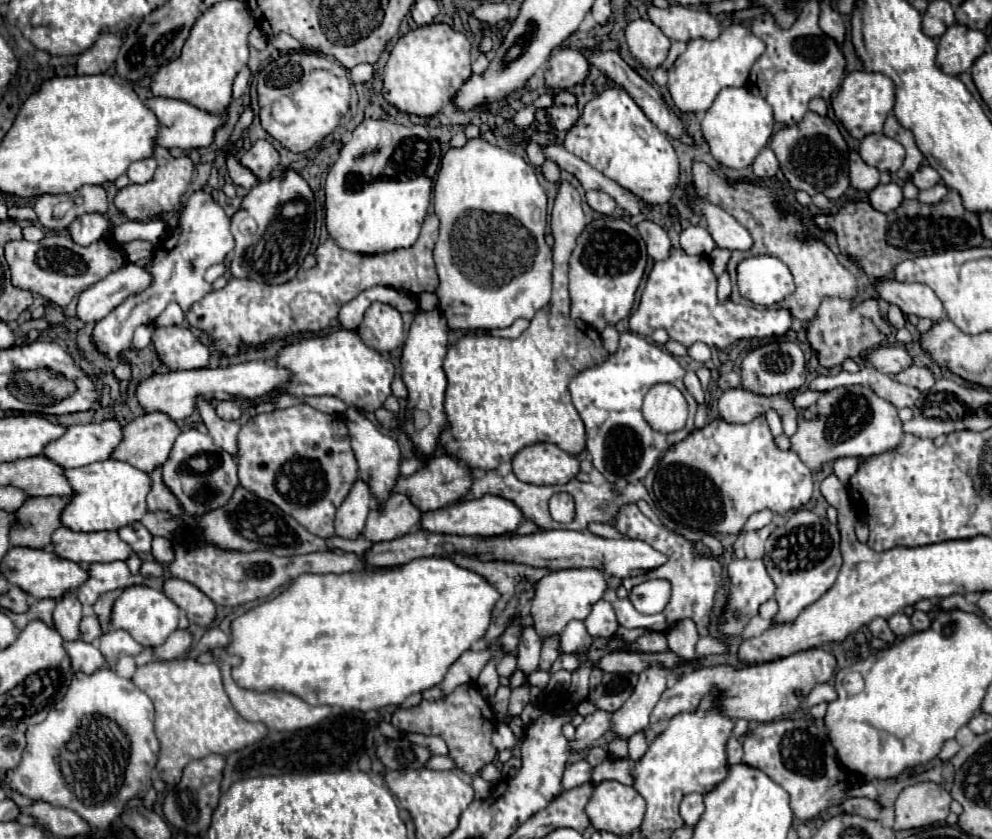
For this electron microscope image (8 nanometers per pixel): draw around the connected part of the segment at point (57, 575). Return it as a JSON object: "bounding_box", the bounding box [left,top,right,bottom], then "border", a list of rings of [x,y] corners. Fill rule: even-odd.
{"bounding_box":[3,547,89,599],"border":[[[11,547],[3,561],[5,577],[19,585],[35,599],[61,599],[65,593],[79,589],[87,579],[89,571],[69,559],[57,557],[51,549],[29,549],[29,547]]]}

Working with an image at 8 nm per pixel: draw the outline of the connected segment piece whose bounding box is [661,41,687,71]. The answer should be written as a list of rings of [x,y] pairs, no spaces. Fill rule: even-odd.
[[[673,41],[673,43],[671,43],[671,49],[669,49],[669,55],[667,55],[667,59],[665,59],[665,63],[663,63],[661,67],[663,67],[665,71],[669,71],[671,65],[675,63],[675,59],[685,51],[685,47],[687,47],[687,45],[681,43],[681,41]]]

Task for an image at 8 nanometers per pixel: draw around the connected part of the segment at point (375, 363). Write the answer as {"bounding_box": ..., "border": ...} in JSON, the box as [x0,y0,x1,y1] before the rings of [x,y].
{"bounding_box":[279,329,395,413],"border":[[[339,329],[325,337],[307,337],[295,345],[287,345],[279,351],[279,365],[291,369],[295,377],[281,387],[285,393],[299,397],[307,395],[333,395],[351,407],[373,413],[383,407],[383,401],[391,395],[391,381],[395,375],[393,365],[385,363],[383,357],[363,345],[355,331]]]}

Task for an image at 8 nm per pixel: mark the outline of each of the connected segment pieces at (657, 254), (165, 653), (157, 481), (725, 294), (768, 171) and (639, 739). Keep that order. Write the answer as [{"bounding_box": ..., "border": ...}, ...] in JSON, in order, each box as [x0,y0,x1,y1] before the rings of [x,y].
[{"bounding_box":[637,221,671,261],"border":[[[641,221],[637,225],[641,237],[645,239],[647,243],[647,253],[655,259],[655,261],[663,261],[667,259],[667,255],[671,255],[671,241],[667,237],[667,233],[657,225],[657,223],[651,223],[651,221]]]},{"bounding_box":[153,629,193,661],"border":[[[177,629],[173,631],[167,641],[163,645],[157,645],[153,647],[153,653],[155,653],[155,661],[173,661],[173,659],[179,659],[185,651],[191,651],[193,647],[193,635],[191,631],[187,629]]]},{"bounding_box":[147,469,183,517],"border":[[[155,469],[151,473],[151,479],[153,479],[153,487],[151,487],[151,493],[147,495],[147,505],[149,505],[149,511],[157,511],[157,509],[165,509],[169,511],[171,515],[175,517],[183,517],[183,511],[181,511],[181,505],[177,503],[177,499],[169,493],[169,489],[163,485],[161,481],[161,473],[159,469]]]},{"bounding_box":[717,273,731,303],"border":[[[723,273],[719,277],[719,287],[717,287],[717,297],[719,297],[719,303],[725,303],[731,295],[731,281],[729,281],[729,275]]]},{"bounding_box":[753,147,779,179],"border":[[[765,147],[753,161],[753,173],[759,177],[759,179],[765,179],[765,177],[773,177],[777,171],[779,171],[779,161],[775,157],[775,153],[771,151],[771,147]]]},{"bounding_box":[629,733,647,763],"border":[[[635,733],[631,739],[629,739],[629,757],[633,763],[637,763],[645,751],[647,751],[647,741],[645,741],[645,735],[643,733]]]}]

